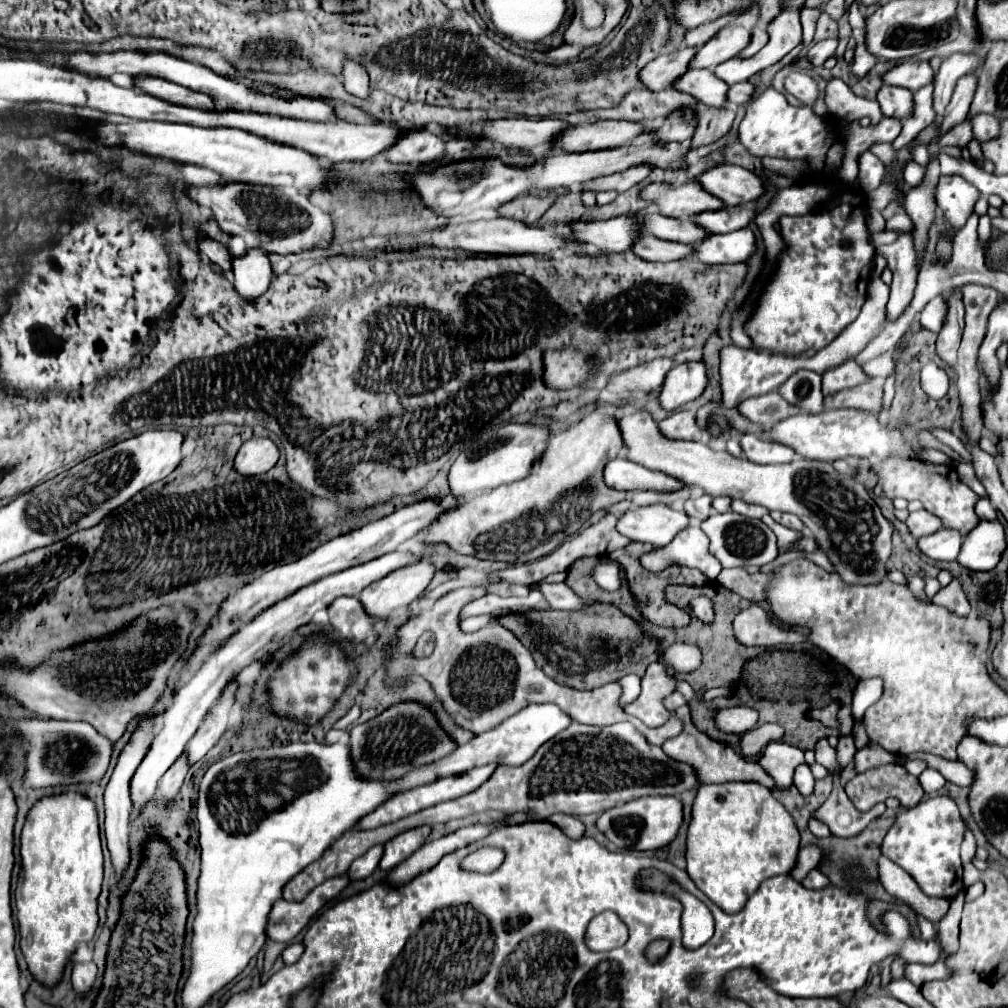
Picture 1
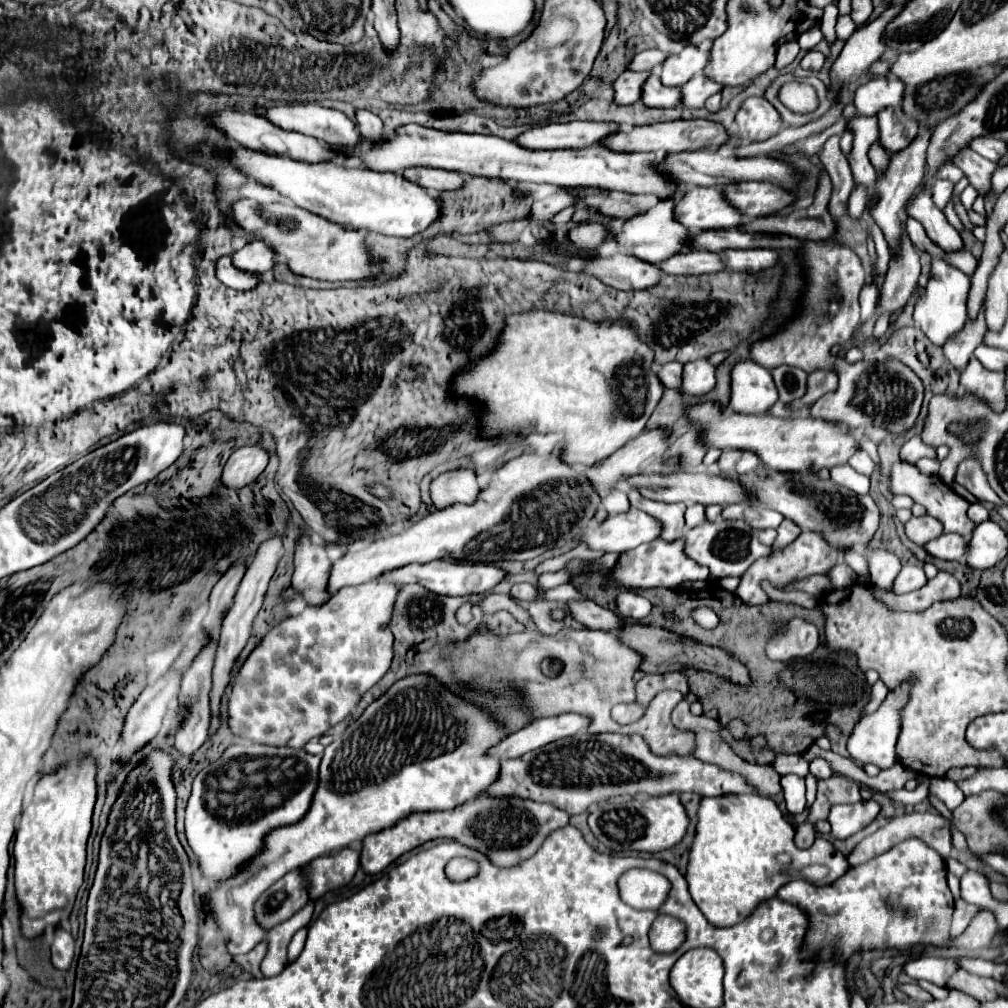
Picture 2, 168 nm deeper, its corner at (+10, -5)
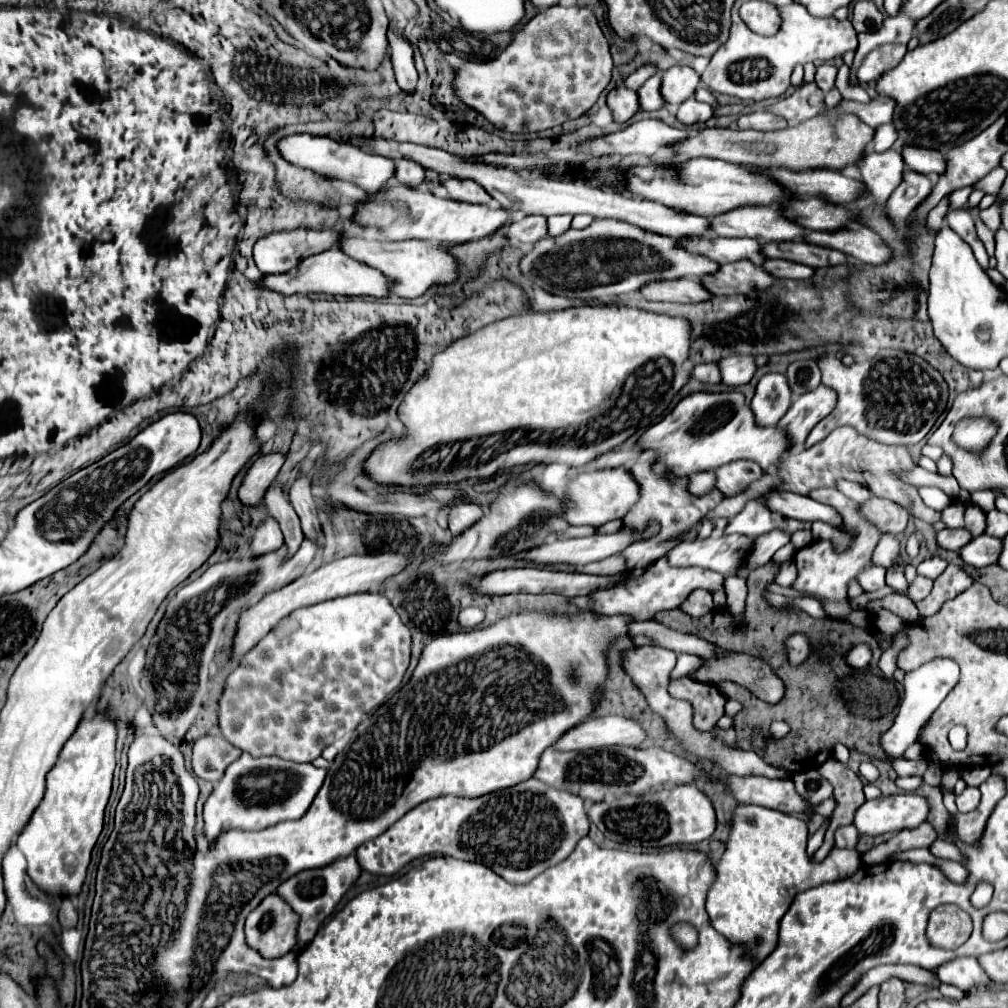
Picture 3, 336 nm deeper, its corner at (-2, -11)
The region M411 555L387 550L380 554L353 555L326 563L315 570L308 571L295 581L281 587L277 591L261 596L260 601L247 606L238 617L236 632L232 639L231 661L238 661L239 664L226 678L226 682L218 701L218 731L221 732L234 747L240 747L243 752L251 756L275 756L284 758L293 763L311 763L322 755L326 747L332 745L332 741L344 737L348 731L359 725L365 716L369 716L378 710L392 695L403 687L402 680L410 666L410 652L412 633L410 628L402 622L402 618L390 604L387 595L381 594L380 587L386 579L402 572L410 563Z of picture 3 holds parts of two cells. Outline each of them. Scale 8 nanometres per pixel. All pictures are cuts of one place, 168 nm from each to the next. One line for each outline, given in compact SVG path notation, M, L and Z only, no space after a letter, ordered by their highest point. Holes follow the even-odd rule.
M387 550L387 552L380 554L373 552L361 556L348 556L326 563L321 567L318 565L315 570L308 571L307 574L301 575L281 589L273 591L265 597L261 596L260 601L247 606L238 617L236 632L232 639L231 661L241 660L247 651L258 644L261 637L266 636L284 617L287 617L296 609L317 605L345 595L380 591L385 580L402 572L410 563L410 560L411 555L393 550Z
M377 592L356 593L336 597L317 605L296 609L296 611L284 617L272 631L261 637L258 644L253 649L247 651L239 660L238 666L226 678L226 682L218 701L218 731L221 732L234 747L240 747L243 752L250 753L251 756L275 756L284 758L293 763L311 763L322 755L326 747L332 745L332 741L344 737L348 731L359 725L365 716L369 716L378 710L392 695L400 691L403 687L402 680L410 666L410 652L412 643L412 633L410 628L402 622L402 618L390 604L387 595Z

